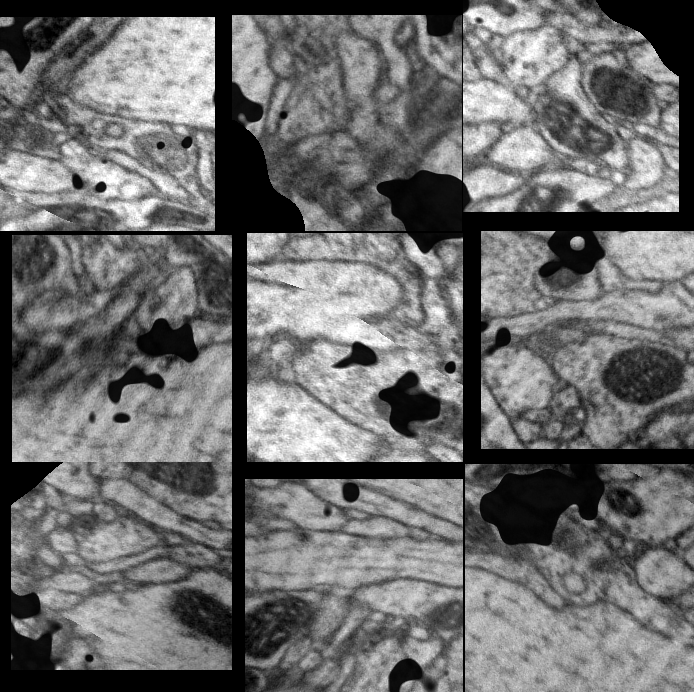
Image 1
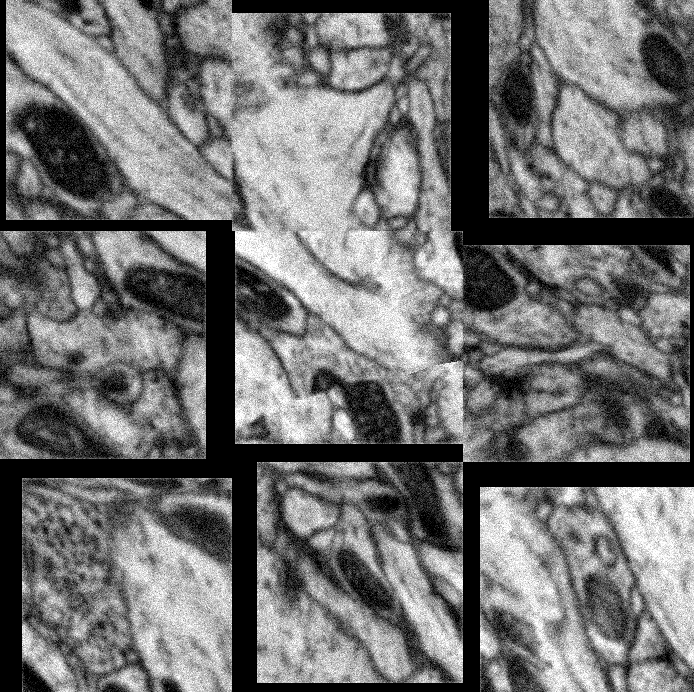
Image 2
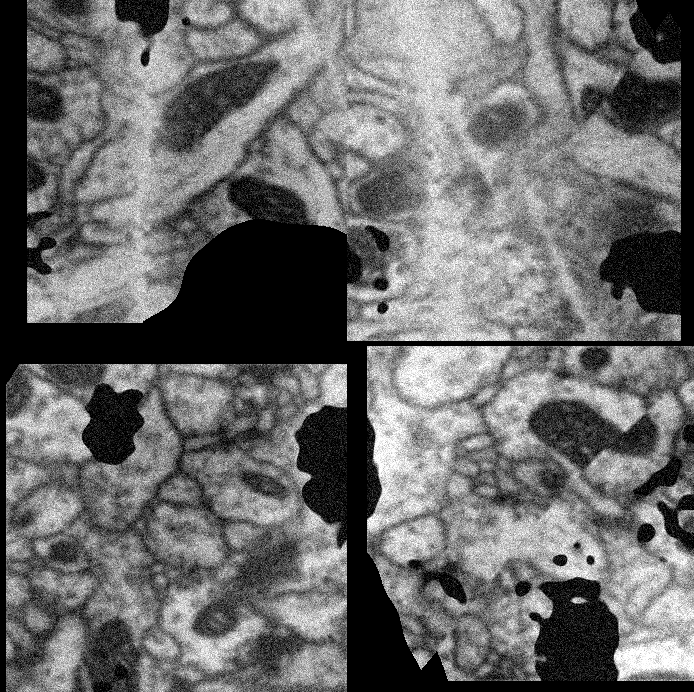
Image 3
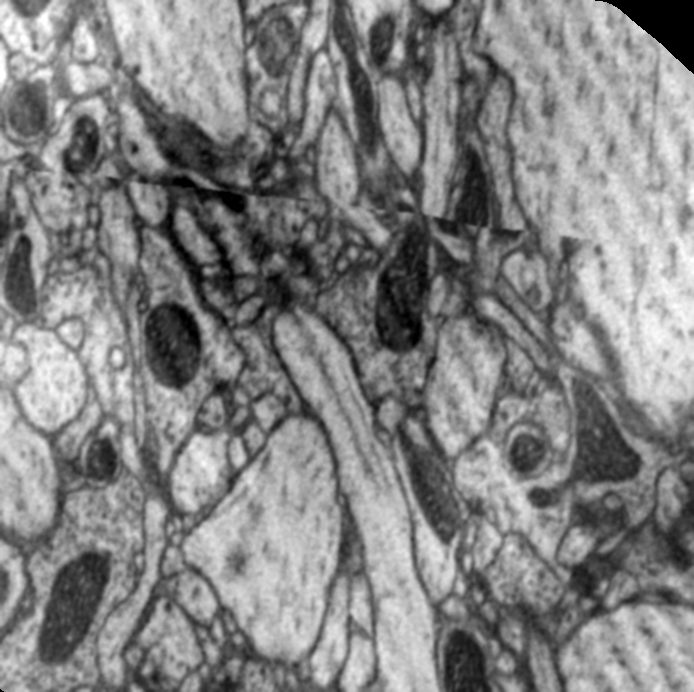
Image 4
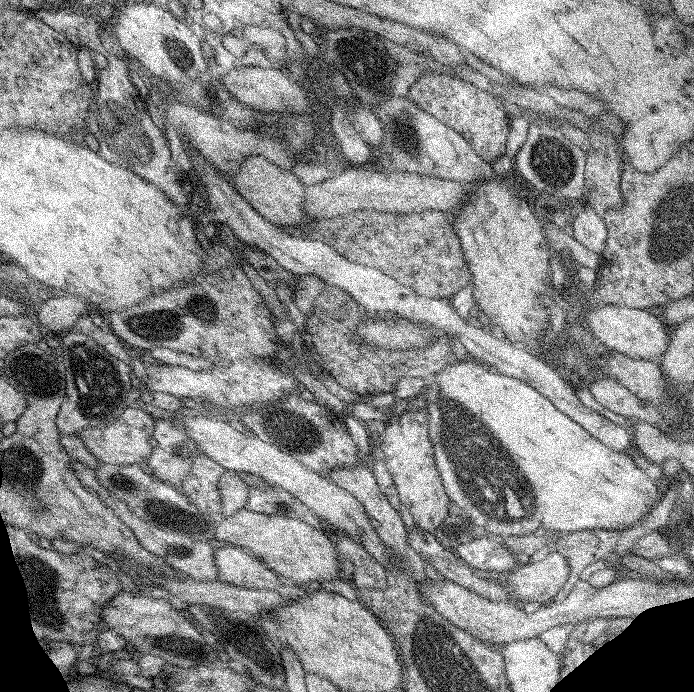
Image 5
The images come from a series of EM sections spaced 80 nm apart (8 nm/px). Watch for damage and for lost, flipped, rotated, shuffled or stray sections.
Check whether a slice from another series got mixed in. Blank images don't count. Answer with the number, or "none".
3

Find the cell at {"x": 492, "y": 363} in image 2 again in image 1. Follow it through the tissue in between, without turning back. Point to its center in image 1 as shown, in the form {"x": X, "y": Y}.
{"x": 473, "y": 185}

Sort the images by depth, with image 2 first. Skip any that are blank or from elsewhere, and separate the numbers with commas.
2, 4, 1, 5

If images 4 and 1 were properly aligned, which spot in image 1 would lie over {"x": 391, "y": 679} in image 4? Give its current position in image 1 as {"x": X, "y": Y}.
{"x": 308, "y": 541}

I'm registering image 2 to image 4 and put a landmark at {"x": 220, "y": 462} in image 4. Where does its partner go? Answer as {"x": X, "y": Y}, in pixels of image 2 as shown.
{"x": 376, "y": 194}

